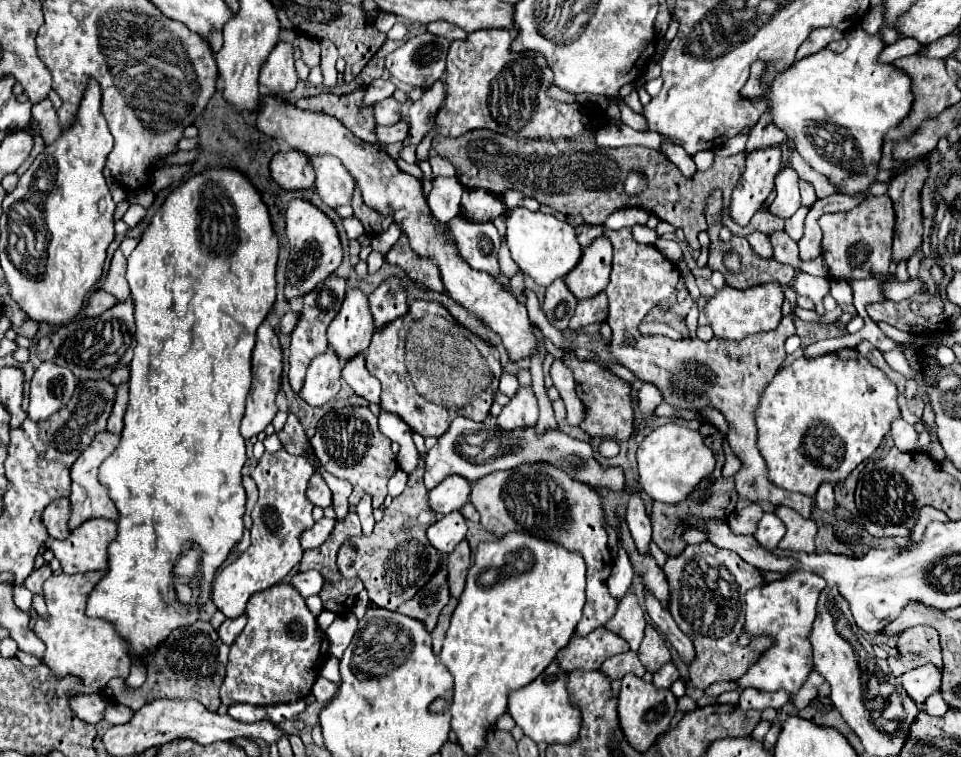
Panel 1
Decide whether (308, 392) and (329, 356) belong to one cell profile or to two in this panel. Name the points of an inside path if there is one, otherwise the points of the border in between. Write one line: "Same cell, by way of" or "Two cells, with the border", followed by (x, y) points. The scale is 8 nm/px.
Same cell, by way of (316, 382)

